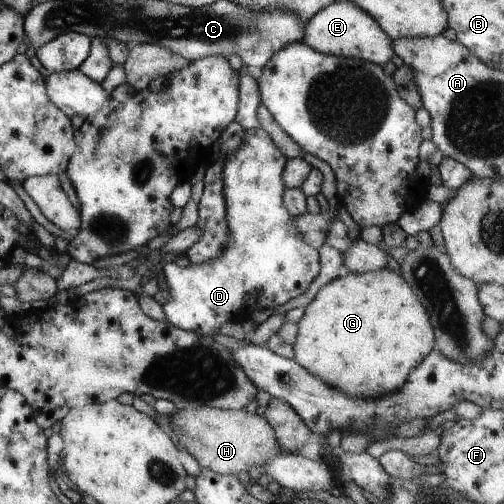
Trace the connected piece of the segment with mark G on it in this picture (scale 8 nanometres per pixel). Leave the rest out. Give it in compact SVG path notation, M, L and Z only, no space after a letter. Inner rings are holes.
M388 267L365 273L349 272L329 282L310 302L297 324L293 359L347 397L375 399L396 392L404 386L411 370L435 348L435 330L428 311L402 275Z

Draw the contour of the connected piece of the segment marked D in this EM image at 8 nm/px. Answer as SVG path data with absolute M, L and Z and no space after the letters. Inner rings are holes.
M260 127L245 130L238 148L226 157L223 166L223 195L230 238L219 257L187 268L180 267L175 262L164 264L164 276L170 291L160 296L160 301L164 320L172 326L214 337L225 322L242 322L250 319L256 310L284 306L289 300L304 294L318 276L321 269L319 252L304 242L303 235L294 226L293 216L283 203L283 192L287 189L283 181L283 170L287 160L269 134Z

